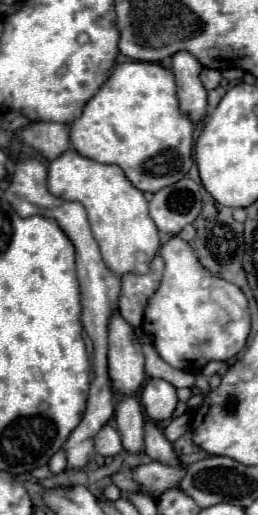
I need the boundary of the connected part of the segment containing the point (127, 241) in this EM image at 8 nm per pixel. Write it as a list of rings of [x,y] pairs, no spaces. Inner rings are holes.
[[[70,149],[50,163],[48,189],[60,199],[78,201],[84,205],[104,263],[114,275],[144,275],[150,271],[148,265],[160,247],[158,229],[148,215],[148,201],[144,199],[142,191],[132,187],[132,183],[122,175],[122,169],[118,165],[102,165]]]

